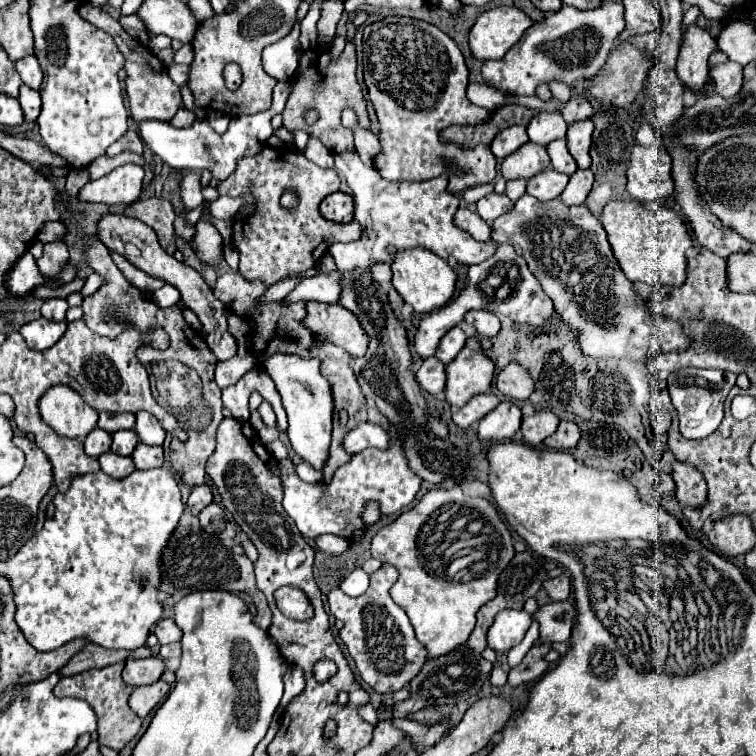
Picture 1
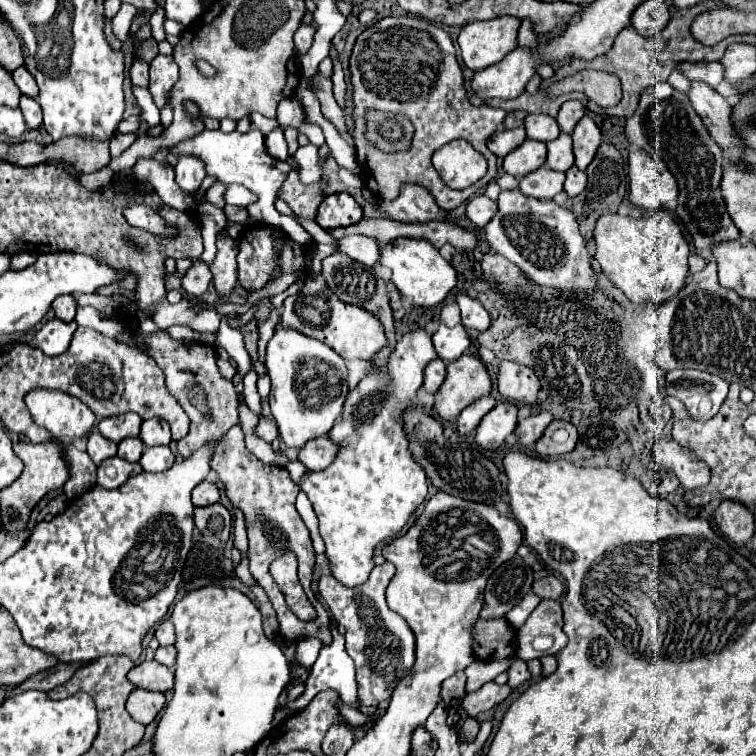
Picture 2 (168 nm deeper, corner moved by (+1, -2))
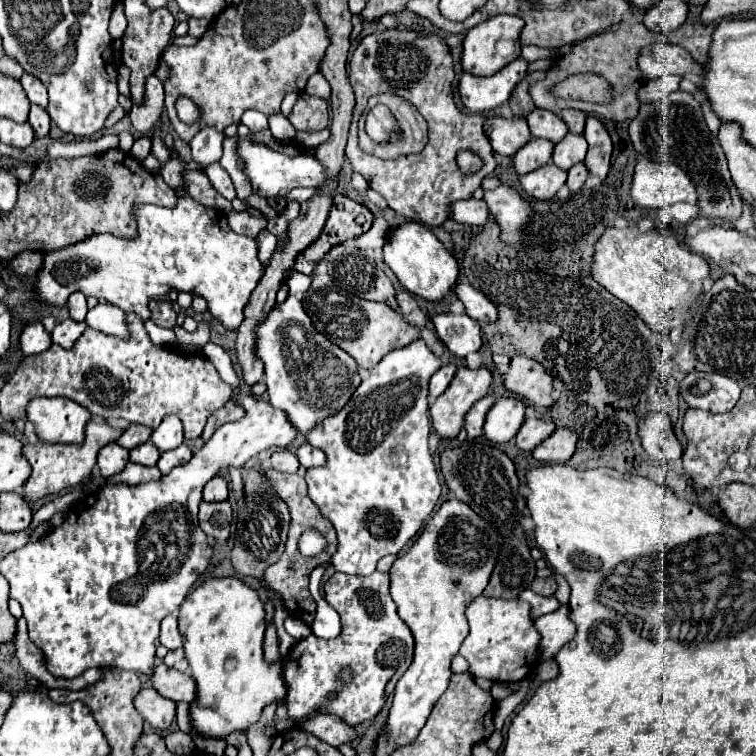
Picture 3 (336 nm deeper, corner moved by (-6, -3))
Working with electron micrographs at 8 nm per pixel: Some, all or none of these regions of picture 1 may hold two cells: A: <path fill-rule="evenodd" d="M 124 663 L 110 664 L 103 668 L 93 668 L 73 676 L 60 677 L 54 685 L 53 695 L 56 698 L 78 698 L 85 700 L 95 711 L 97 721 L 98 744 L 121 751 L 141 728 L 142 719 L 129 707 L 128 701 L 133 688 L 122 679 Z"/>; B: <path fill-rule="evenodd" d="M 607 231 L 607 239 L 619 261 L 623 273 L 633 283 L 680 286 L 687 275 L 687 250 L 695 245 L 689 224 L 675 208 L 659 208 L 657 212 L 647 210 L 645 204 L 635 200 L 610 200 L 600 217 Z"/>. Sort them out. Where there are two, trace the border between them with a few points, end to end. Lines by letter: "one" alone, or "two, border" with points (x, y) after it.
A: one
B: one

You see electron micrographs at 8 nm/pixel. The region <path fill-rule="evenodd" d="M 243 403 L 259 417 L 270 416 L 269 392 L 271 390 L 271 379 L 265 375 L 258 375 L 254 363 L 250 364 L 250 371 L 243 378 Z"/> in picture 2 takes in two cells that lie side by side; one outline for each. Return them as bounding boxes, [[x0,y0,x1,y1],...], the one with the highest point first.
[[241,363,263,417],[256,374,271,416]]

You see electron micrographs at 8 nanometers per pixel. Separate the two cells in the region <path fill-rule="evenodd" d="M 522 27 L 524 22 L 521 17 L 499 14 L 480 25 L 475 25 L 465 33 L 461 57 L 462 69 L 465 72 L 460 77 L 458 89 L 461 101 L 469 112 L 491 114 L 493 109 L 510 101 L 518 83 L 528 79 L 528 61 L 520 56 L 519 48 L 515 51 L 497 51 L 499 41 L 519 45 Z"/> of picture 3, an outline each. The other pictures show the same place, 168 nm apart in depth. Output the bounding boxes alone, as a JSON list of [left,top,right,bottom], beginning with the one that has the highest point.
[[462,14,524,76],[458,56,528,114]]

